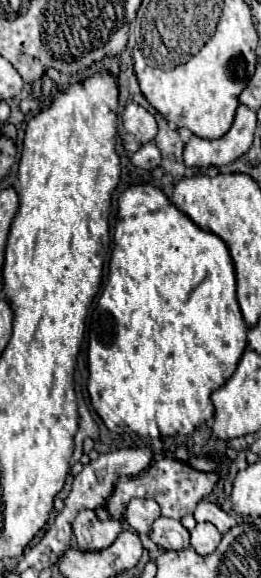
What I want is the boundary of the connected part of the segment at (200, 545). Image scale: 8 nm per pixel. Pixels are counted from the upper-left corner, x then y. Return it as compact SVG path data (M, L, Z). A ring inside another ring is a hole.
M201 522L191 530L191 548L205 556L211 554L221 542L221 532L211 522Z

